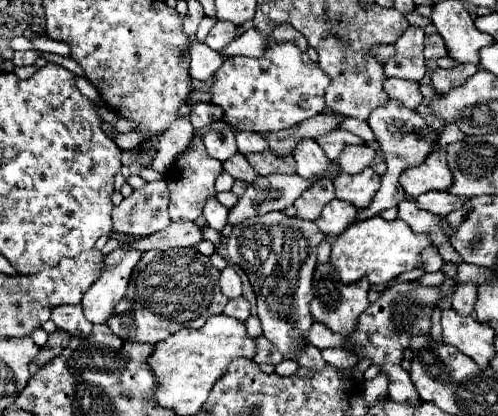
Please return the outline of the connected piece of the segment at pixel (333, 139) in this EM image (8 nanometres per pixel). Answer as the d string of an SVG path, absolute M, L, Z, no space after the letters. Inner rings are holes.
M335 129L331 133L325 133L323 137L317 139L317 143L323 147L325 155L333 161L339 157L339 153L343 153L343 149L347 145L361 145L361 143L365 145L365 141L359 135L353 135L353 133L343 131L343 129Z

